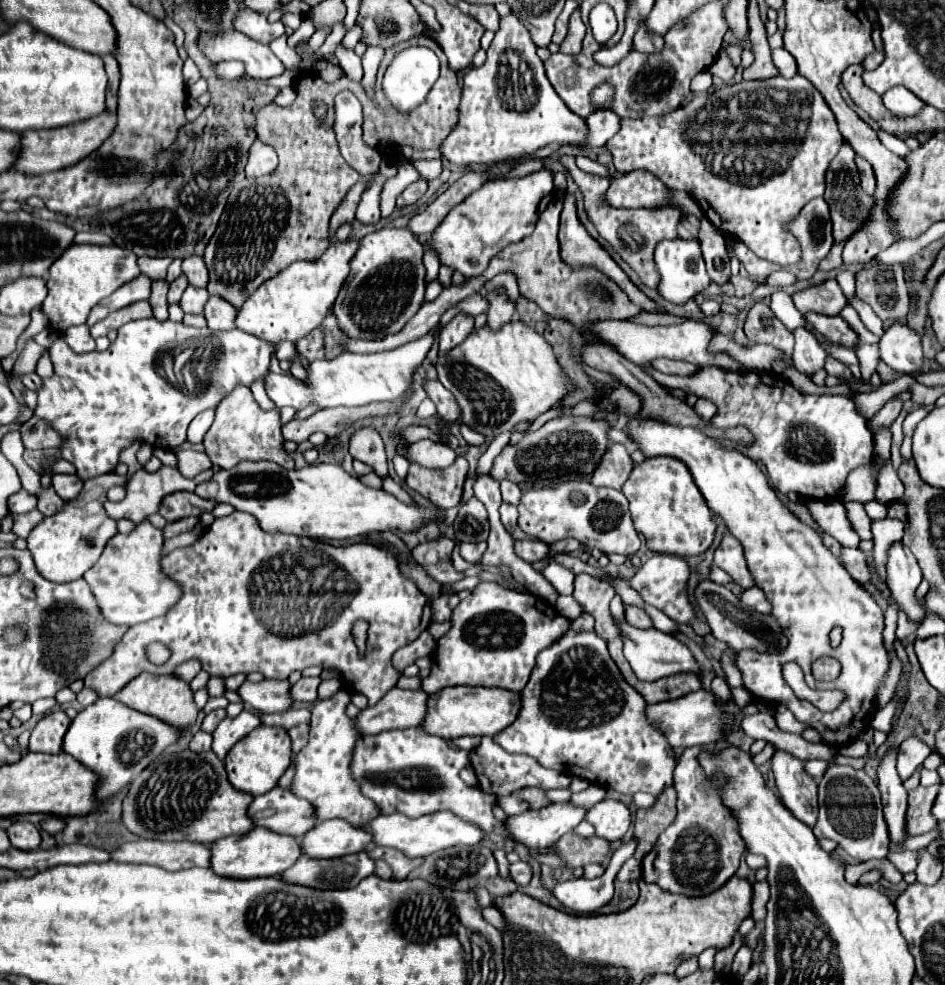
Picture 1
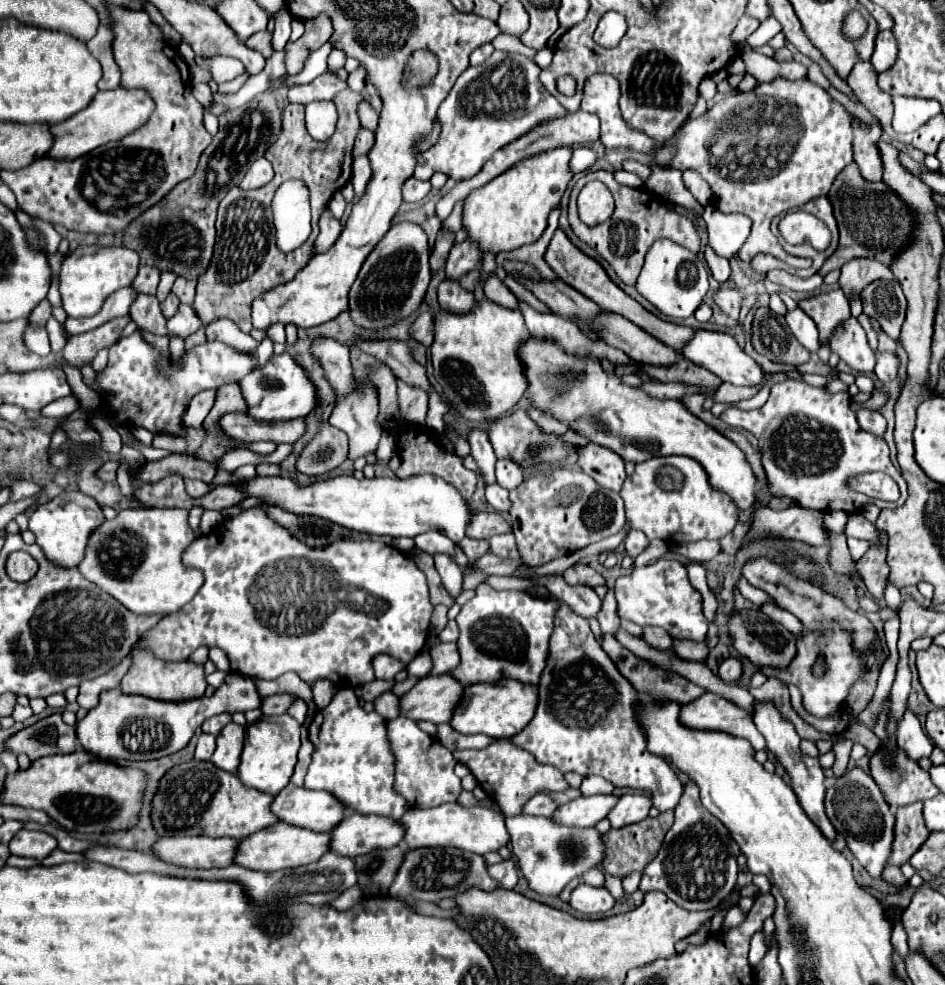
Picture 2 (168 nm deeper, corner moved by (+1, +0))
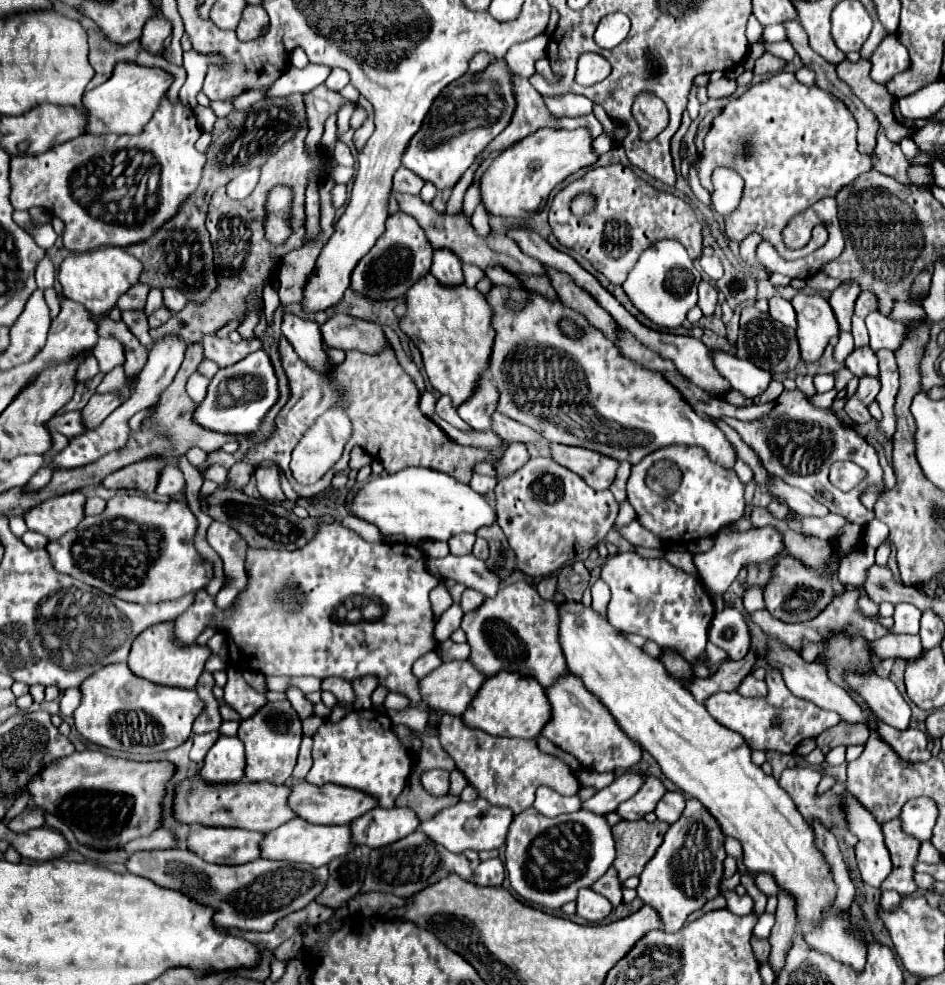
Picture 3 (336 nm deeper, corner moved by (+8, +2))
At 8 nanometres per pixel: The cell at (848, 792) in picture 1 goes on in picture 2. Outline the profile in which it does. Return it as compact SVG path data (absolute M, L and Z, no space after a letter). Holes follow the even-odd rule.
M851 766L843 776L835 778L835 782L827 788L825 812L831 824L835 826L837 834L845 838L847 848L859 860L859 864L871 876L881 876L883 864L891 854L895 814L887 806L877 782L871 780L871 776L861 766Z

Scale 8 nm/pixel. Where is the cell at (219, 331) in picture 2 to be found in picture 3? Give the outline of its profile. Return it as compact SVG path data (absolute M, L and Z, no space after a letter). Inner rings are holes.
M208 334L208 338L204 338L202 346L204 346L204 358L216 362L220 368L232 366L232 364L240 362L242 358L246 358L248 354L262 348L258 338L242 340L242 342L234 344L228 338L216 338L214 334Z

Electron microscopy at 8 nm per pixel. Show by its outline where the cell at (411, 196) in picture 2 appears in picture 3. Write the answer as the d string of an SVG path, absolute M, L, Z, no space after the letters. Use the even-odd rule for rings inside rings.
M400 166L394 174L394 190L402 194L418 194L424 186L424 180L420 180L416 174L412 174L408 168Z

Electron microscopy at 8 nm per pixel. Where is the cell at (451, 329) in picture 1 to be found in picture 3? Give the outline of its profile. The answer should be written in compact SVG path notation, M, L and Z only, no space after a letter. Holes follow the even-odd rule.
M440 248L434 252L434 262L432 262L430 272L446 286L450 286L450 284L456 286L456 282L460 282L460 284L464 282L460 258L452 250L446 250L446 248Z

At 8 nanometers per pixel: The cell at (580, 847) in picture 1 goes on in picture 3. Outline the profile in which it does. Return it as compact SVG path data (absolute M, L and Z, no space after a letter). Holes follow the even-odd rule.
M636 820L636 822L620 822L612 828L614 832L614 840L616 840L616 860L614 860L614 866L618 870L618 878L624 882L628 880L630 876L640 876L640 872L644 870L646 862L652 860L652 856L656 854L658 846L662 844L662 838L664 838L664 832L668 830L668 824L666 822L652 822L648 824L646 820Z

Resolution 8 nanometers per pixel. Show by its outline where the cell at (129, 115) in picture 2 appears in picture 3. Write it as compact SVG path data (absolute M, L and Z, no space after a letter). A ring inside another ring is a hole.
M128 60L118 62L110 80L86 92L82 98L82 104L90 112L86 132L90 134L138 134L146 126L146 122L152 118L156 108L160 106L172 82L174 82L174 76L166 72L164 68L140 66Z

